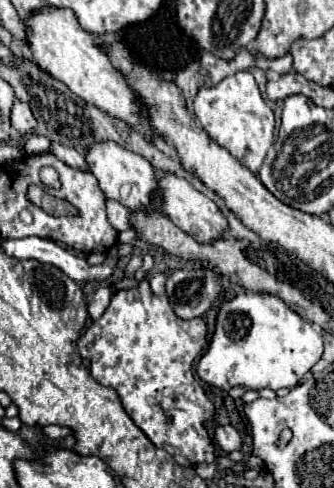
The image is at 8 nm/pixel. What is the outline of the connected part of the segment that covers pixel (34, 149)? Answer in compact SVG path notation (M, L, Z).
M31 135L31 137L27 137L27 141L25 141L25 151L27 151L27 155L39 155L39 153L49 151L49 145L51 145L51 141L49 141L47 137Z

